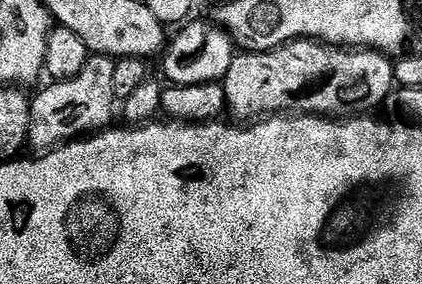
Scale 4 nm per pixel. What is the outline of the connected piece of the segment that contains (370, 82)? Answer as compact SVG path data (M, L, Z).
M299 40L297 42L285 42L282 46L277 46L276 48L272 48L271 50L264 50L260 52L238 52L235 53L234 59L232 60L232 68L228 68L228 72L226 73L225 79L222 82L222 87L224 88L224 92L226 93L226 109L232 115L235 114L235 119L238 120L258 120L261 119L263 116L278 116L281 115L283 112L301 112L303 115L306 116L358 116L361 115L363 112L374 112L378 105L381 104L382 101L385 100L386 97L393 95L396 90L396 83L394 81L394 62L391 61L387 55L381 54L378 50L371 50L369 48L350 48L346 49L341 46L327 46L324 42L316 42L313 40Z

